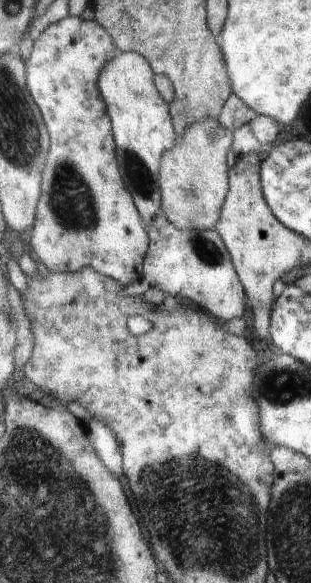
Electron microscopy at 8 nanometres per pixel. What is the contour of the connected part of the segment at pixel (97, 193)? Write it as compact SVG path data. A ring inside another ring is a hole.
M80 16L66 17L53 23L42 39L34 43L27 62L28 83L32 95L36 95L36 101L44 111L52 135L52 155L48 155L48 171L44 171L43 201L40 202L31 245L54 273L80 273L94 267L127 287L145 277L142 268L151 250L151 235L139 205L136 207L136 201L120 175L112 121L106 111L108 103L102 97L102 89L98 89L98 79L104 73L104 67L108 67L108 63L112 63L119 53L112 33L103 24L95 18L86 20Z

